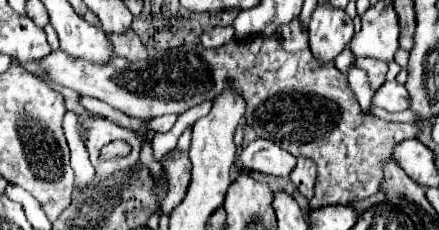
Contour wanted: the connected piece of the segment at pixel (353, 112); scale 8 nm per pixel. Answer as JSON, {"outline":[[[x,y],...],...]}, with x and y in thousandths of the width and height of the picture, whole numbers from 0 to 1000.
{"outline":[[[683,83],[665,91],[661,109],[642,109],[642,126],[633,126],[624,161],[597,161],[597,178],[528,170],[524,187],[506,196],[506,213],[465,213],[456,187],[442,187],[364,222],[328,265],[301,274],[292,257],[264,248],[241,283],[178,265],[173,248],[159,248],[141,222],[123,222],[96,257],[96,291],[123,361],[159,378],[182,413],[219,422],[255,457],[260,474],[319,517],[369,509],[378,491],[415,500],[424,474],[460,439],[492,430],[515,387],[542,396],[560,439],[556,526],[579,561],[588,596],[624,613],[670,683],[702,683],[720,709],[724,770],[715,804],[715,857],[702,874],[702,926],[738,891],[797,891],[861,839],[870,796],[870,700],[888,683],[893,648],[911,613],[957,587],[957,543],[948,535],[893,535],[870,526],[852,500],[825,500],[825,474],[793,378],[788,326],[770,309],[765,283],[724,283],[724,265],[715,265],[702,196],[702,143],[688,117]]]}

